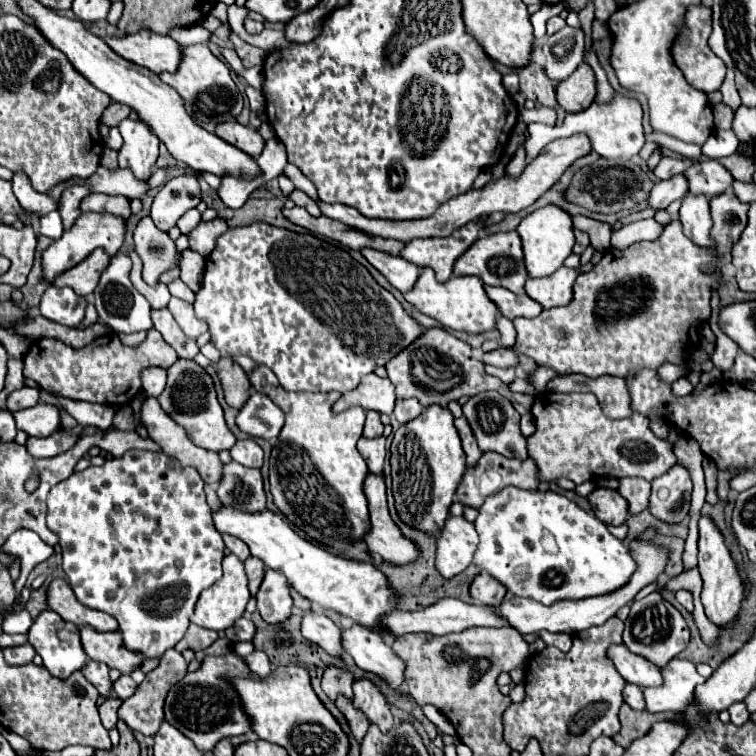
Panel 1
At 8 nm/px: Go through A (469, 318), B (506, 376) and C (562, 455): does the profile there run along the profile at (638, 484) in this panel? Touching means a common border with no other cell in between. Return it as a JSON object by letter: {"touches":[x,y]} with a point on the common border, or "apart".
{"A":"apart","B":"apart","C":{"touches":[636,476]}}

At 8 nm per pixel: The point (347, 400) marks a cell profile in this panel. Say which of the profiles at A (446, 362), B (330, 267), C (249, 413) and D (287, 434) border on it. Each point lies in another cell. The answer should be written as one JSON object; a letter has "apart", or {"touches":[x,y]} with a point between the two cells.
{"A":{"touches":[394,387]},"B":{"touches":[358,383]},"C":"apart","D":{"touches":[347,408]}}

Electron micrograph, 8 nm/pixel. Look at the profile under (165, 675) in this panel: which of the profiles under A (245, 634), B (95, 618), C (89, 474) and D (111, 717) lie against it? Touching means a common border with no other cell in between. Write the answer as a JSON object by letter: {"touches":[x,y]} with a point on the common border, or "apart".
{"A":"apart","B":"apart","C":{"touches":[166,651]},"D":{"touches":[118,709]}}

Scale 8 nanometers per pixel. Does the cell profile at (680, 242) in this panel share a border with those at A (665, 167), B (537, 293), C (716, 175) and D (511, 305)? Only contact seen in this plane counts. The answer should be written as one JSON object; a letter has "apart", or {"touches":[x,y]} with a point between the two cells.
{"A":"apart","B":{"touches":[570,299]},"C":{"touches":[721,193]},"D":{"touches":[528,317]}}

